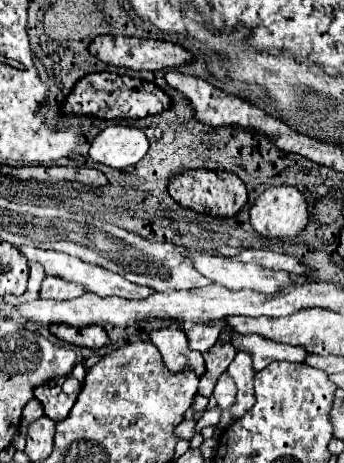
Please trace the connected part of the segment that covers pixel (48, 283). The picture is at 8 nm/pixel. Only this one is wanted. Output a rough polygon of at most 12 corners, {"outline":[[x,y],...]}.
{"outline":[[46,276],[40,298],[70,300],[84,294],[82,286]]}

